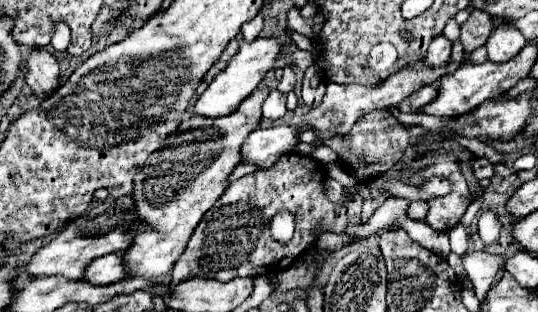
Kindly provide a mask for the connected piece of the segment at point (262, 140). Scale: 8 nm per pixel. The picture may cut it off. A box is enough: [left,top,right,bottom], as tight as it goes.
[241,124,299,168]

